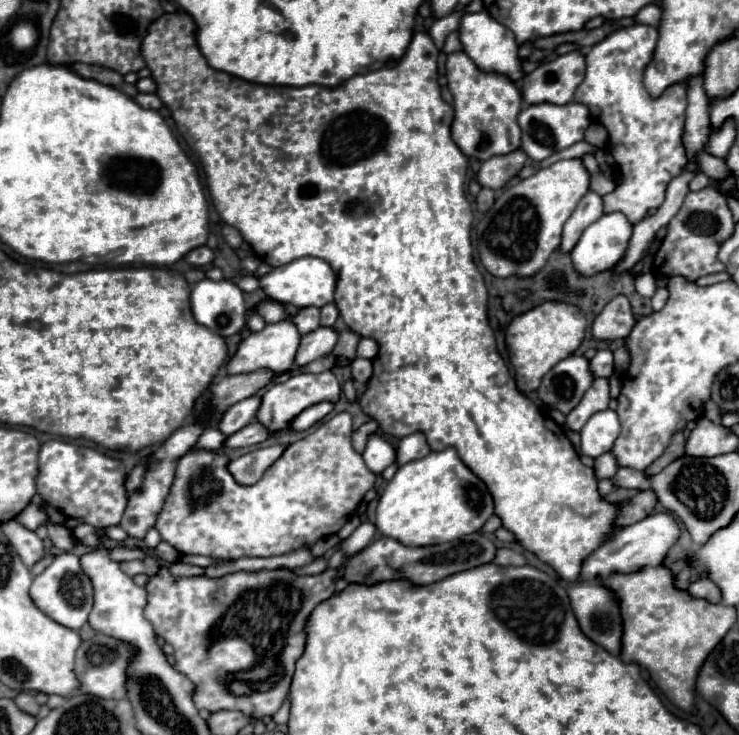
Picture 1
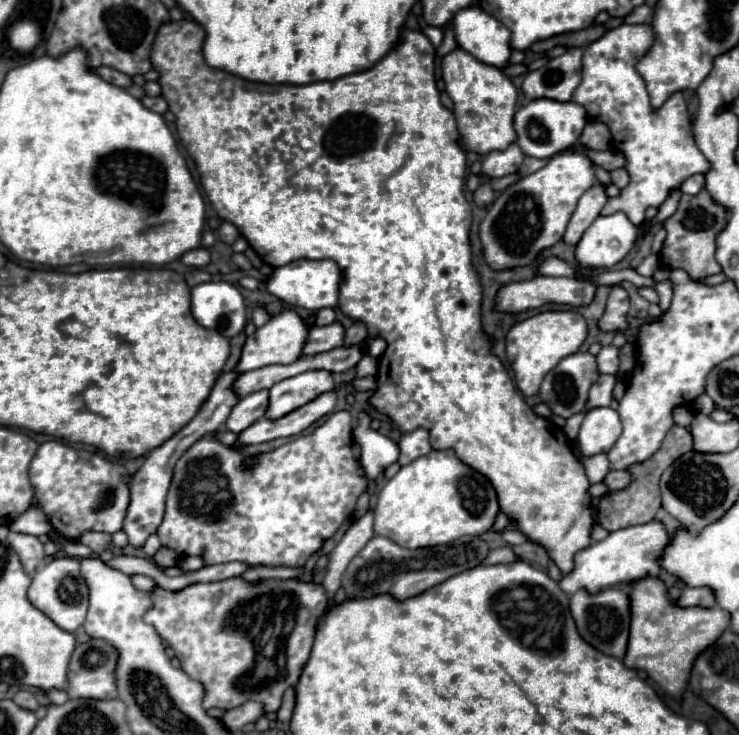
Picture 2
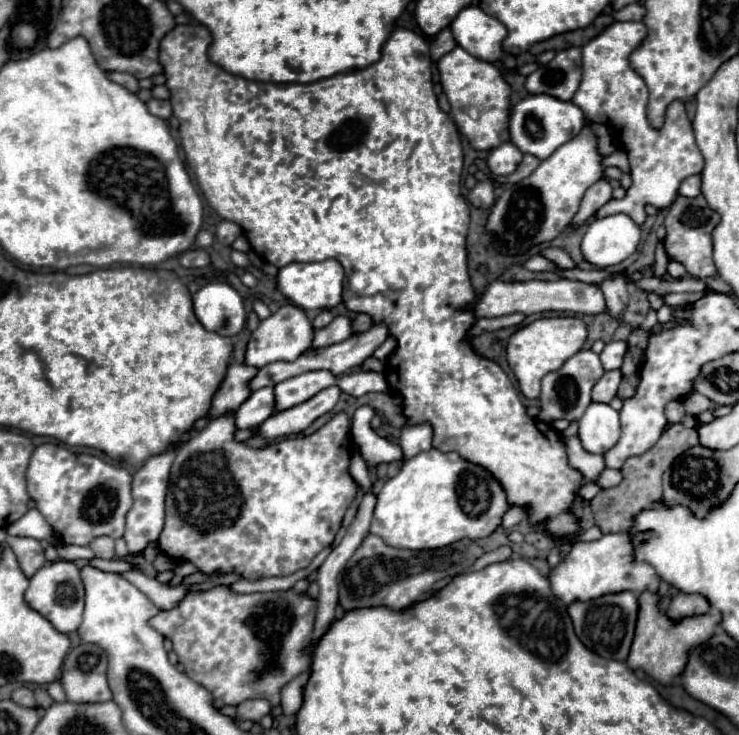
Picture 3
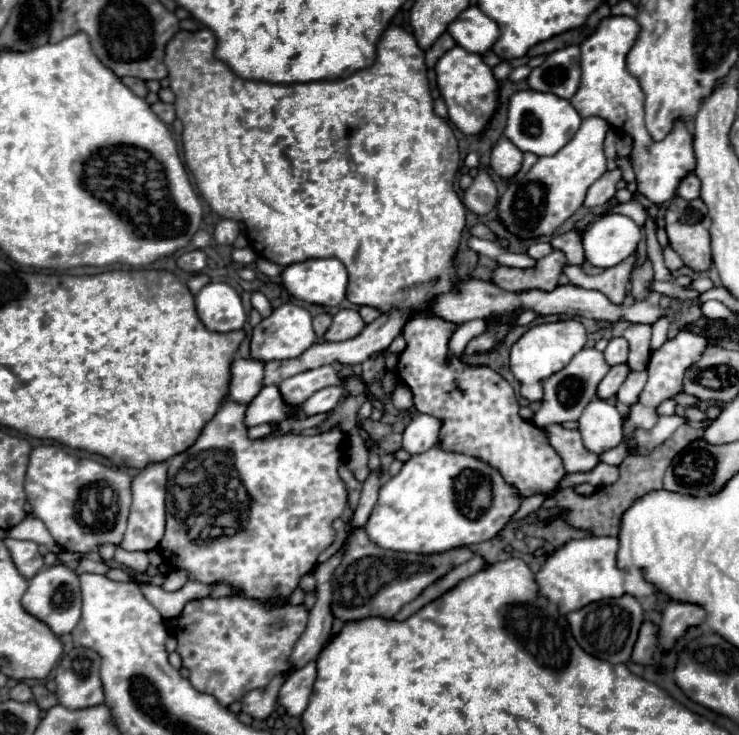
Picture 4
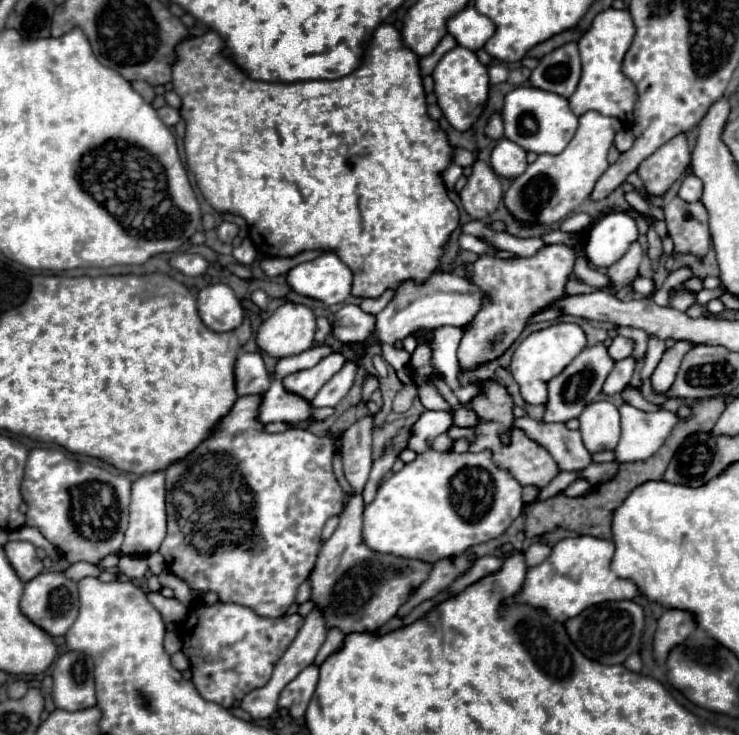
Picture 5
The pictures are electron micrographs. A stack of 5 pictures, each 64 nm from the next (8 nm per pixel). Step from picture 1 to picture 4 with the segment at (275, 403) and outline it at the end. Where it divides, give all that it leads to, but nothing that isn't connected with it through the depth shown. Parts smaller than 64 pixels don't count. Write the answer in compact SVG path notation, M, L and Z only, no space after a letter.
M330 364L330 366L320 366L314 370L306 370L302 374L296 374L292 378L286 378L278 388L282 394L282 400L288 406L298 406L306 402L314 392L334 386L334 376L340 376L340 366Z

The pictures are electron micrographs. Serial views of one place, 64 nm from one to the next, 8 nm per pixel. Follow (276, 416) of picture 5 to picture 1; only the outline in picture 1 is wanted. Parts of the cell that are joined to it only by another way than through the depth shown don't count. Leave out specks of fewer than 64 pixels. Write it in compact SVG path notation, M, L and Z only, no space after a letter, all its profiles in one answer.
M250 396L242 402L236 402L234 406L230 406L230 410L226 410L218 422L218 430L226 436L238 432L242 426L250 424L254 420L254 414L260 406L260 398L258 396Z

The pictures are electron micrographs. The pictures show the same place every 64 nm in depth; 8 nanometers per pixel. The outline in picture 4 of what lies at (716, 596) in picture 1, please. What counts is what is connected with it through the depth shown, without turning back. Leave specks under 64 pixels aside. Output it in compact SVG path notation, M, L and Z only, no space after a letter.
M670 600L660 622L660 648L670 650L690 626L704 624L706 610L700 604Z

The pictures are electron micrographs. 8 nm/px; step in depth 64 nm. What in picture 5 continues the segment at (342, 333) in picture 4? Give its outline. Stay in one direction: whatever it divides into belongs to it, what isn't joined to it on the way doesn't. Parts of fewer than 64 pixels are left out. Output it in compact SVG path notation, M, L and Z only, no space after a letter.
M346 304L334 314L332 334L340 342L360 342L370 334L372 328L374 328L374 316L362 312L354 304Z

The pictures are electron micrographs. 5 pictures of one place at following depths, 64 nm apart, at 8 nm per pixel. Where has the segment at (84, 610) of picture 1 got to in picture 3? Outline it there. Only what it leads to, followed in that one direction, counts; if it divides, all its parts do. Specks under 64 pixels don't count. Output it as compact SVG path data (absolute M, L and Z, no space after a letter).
M56 560L56 562L42 566L30 578L30 586L28 586L24 598L36 612L46 616L56 630L60 630L64 634L78 630L78 626L82 622L82 614L84 614L84 584L80 580L80 570L74 562Z

